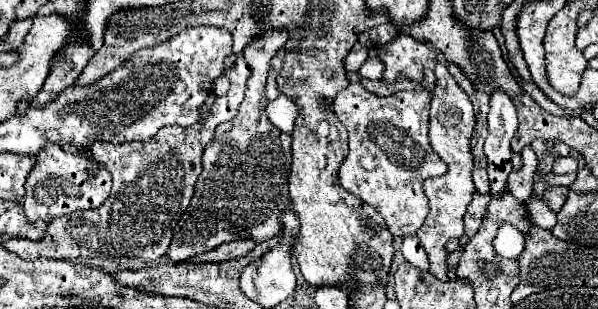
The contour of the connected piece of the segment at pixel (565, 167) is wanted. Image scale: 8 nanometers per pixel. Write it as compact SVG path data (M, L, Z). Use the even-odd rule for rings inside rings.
M556 156L552 172L566 174L566 172L578 172L578 162L572 156Z

